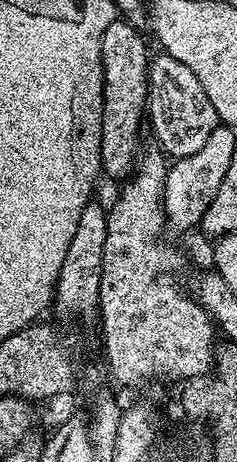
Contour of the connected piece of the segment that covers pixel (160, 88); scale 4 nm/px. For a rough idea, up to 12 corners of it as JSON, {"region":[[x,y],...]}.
{"region":[[149,64],[147,122],[170,159],[207,144],[219,119],[195,72]]}

